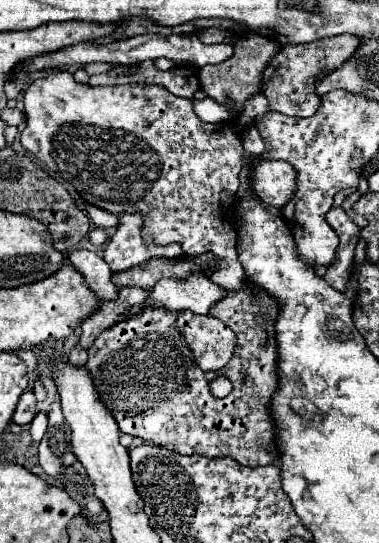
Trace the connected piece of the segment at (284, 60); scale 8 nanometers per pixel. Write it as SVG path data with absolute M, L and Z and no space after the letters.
M345 33L339 37L313 41L311 45L283 45L281 51L269 61L261 81L261 93L267 97L269 109L279 111L283 115L311 117L321 103L321 96L315 93L317 83L321 81L321 77L333 73L339 65L343 65L343 61L351 57L359 43L361 39Z

